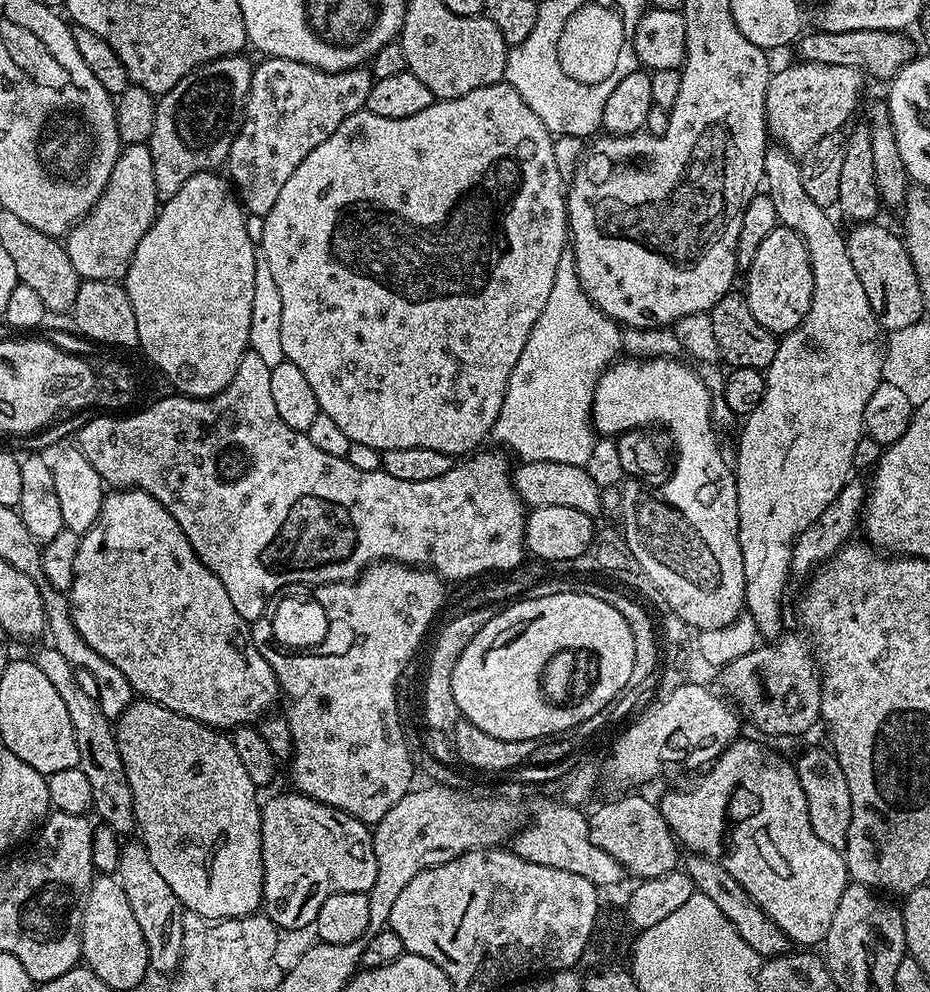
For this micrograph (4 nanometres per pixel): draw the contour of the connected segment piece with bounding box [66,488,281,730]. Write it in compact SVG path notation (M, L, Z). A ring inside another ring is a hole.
M125 488L123 490L112 490L105 495L102 502L102 510L98 522L90 526L80 537L78 546L78 558L74 560L74 582L72 589L66 594L68 604L72 607L74 626L78 628L78 634L106 662L114 662L122 674L126 674L126 682L130 682L133 693L145 700L153 700L156 704L166 706L166 710L174 710L183 716L194 718L200 724L207 724L209 728L217 730L235 730L251 725L259 721L260 717L273 711L272 703L276 696L281 695L280 684L276 681L274 670L270 670L270 662L262 658L258 646L252 641L252 630L249 621L243 620L234 610L234 602L230 602L230 594L226 594L226 586L218 582L218 578L198 558L194 546L182 534L182 526L174 522L174 518L162 507L150 494L146 494L137 488Z

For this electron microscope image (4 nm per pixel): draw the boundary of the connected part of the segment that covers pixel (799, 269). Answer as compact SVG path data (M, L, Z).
M778 226L766 234L762 246L758 246L758 254L754 254L754 262L746 269L746 276L750 314L754 314L766 330L773 334L792 332L806 318L814 294L814 274L810 254L796 232Z

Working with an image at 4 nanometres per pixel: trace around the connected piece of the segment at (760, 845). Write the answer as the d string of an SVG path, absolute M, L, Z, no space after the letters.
M744 739L733 740L731 746L712 761L703 773L705 776L693 788L668 792L658 800L660 813L662 818L666 818L672 835L683 847L684 844L688 847L689 853L709 856L719 862L743 886L746 894L758 902L760 909L788 935L793 945L823 945L830 930L830 921L838 910L838 902L850 883L844 853L814 834L806 794L802 794L802 782L798 782L793 761L783 760L778 753L771 752L756 740Z

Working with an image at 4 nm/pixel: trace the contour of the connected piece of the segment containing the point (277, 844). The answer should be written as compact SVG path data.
M295 790L287 791L282 793L281 796L270 797L268 801L265 799L260 809L260 841L262 842L262 866L264 867L262 912L263 915L269 916L274 921L277 929L283 930L285 933L287 933L286 931L296 932L299 928L311 929L318 918L318 910L322 910L322 902L326 902L326 898L330 894L338 894L339 892L369 893L378 875L377 859L375 858L374 842L372 841L373 833L370 831L369 825L364 824L358 818L354 818L342 810L326 806L322 802L312 800L308 796L301 796Z

